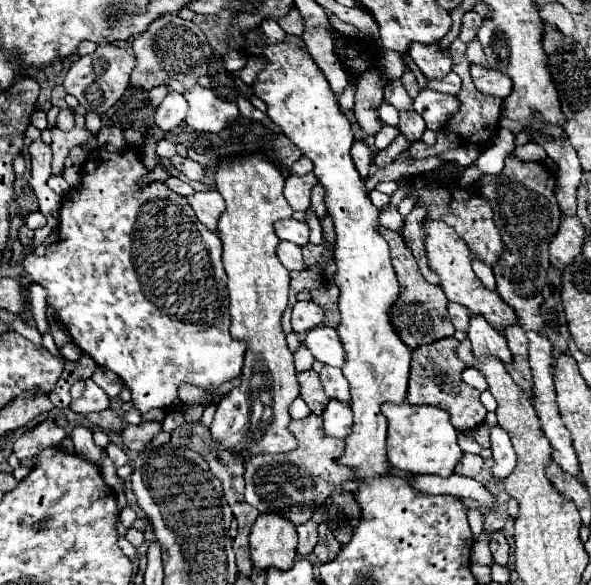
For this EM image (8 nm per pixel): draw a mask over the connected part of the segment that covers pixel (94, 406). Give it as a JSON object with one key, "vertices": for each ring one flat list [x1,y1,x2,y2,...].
{"vertices":[[86,379,86,391,80,399,72,399,70,409,76,413,96,413,104,411,110,405,110,397,104,393,102,387,98,387,92,379]]}

